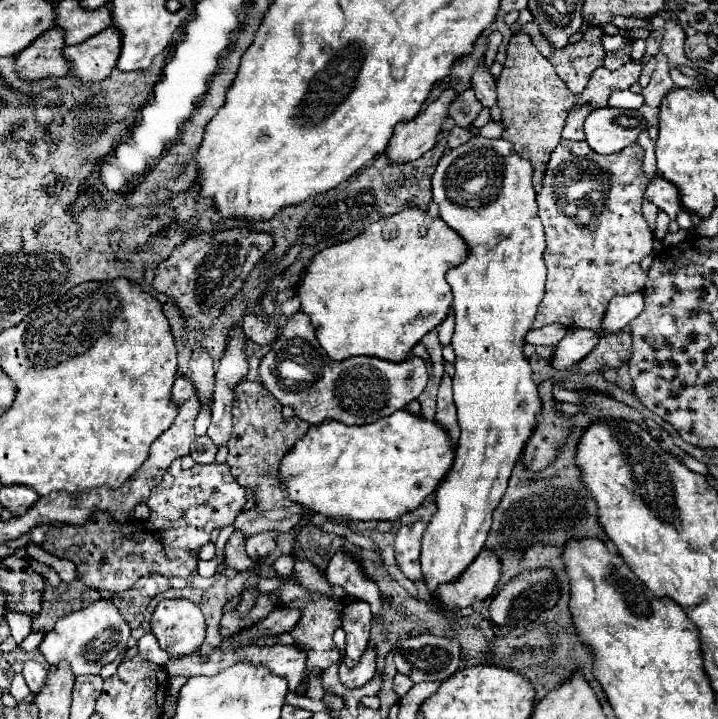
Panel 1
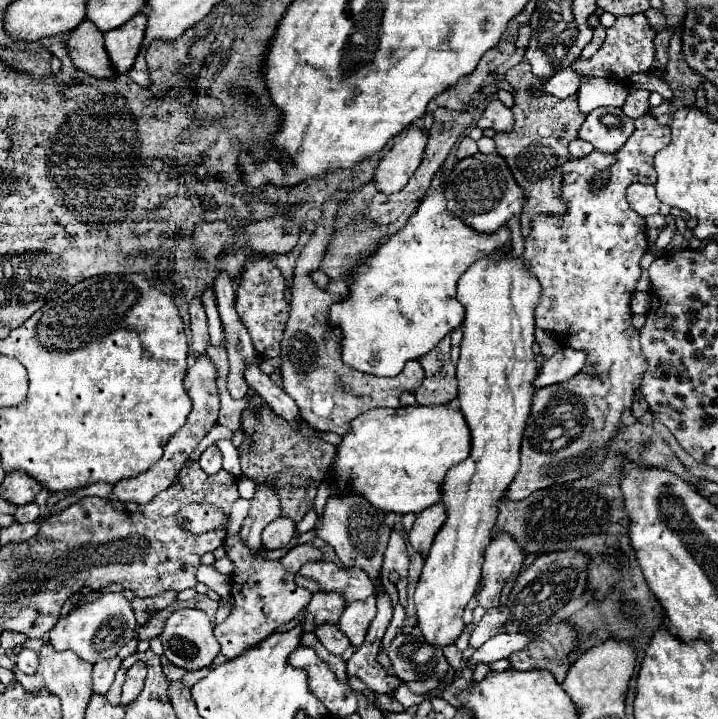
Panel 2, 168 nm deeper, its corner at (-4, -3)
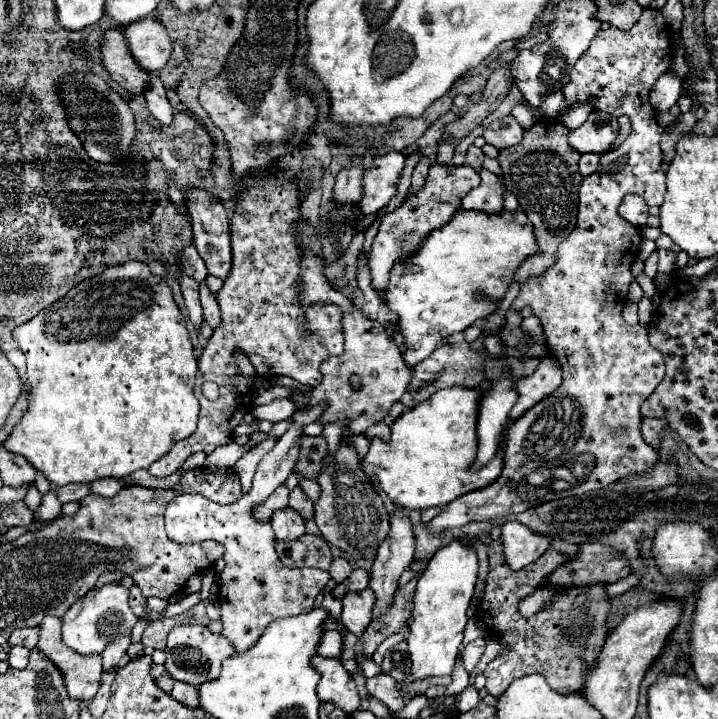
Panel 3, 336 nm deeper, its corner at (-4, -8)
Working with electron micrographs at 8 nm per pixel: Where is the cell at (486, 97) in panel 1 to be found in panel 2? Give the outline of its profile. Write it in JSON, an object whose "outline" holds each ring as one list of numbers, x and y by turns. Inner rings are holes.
{"outline":[[494,99,494,101,488,103,488,107,484,109,484,113,482,113,482,117,478,119,476,125,480,129,492,127,494,131,510,131,512,125,514,125,512,111,500,99]]}

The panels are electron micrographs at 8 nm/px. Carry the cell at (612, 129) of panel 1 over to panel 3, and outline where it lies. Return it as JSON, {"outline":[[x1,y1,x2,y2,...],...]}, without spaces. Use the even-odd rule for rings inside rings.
{"outline":[[594,110,580,128,570,130,568,144,580,154,586,152,602,154,608,150,610,142,616,136,618,136,618,120,606,112]]}

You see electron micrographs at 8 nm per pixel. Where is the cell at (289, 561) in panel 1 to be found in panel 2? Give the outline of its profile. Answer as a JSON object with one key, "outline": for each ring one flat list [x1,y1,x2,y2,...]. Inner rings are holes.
{"outline":[[302,543,302,545,296,545,294,549,290,549,282,559,280,563,284,565,284,569,292,575,296,575,300,571,300,567,308,561,316,561,320,555,320,551,312,545,312,543]]}

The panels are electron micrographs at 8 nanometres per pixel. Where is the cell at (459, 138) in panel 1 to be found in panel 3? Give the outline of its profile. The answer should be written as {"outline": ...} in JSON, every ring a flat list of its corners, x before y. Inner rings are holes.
{"outline":[[470,146,470,148,468,148,468,154,466,154,466,162,468,162,468,166,472,166,476,172,480,172,480,170,482,170,482,162,484,162,482,150,476,148,476,146]]}

